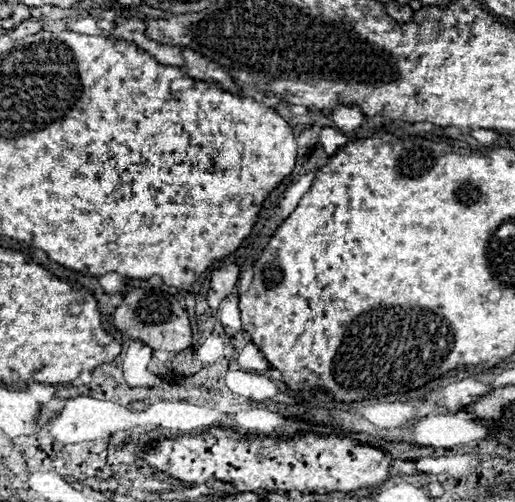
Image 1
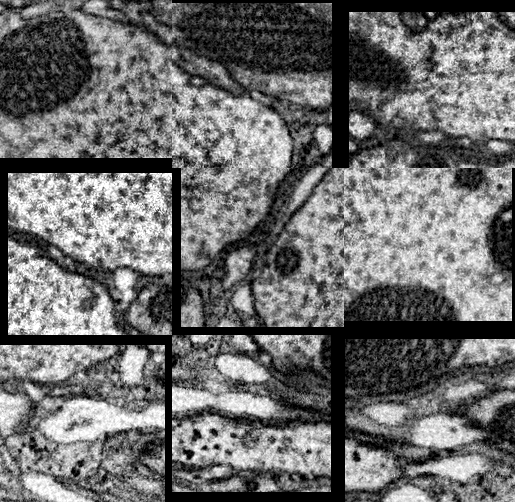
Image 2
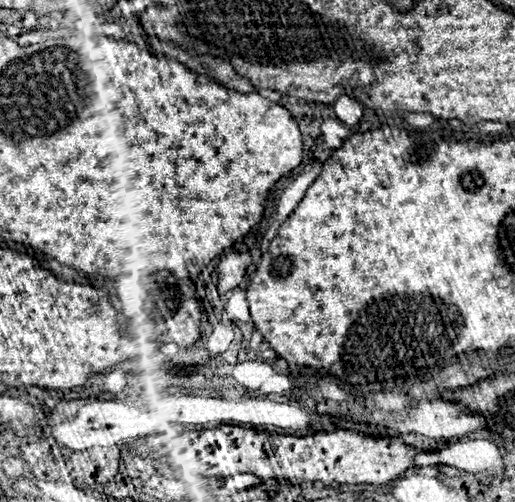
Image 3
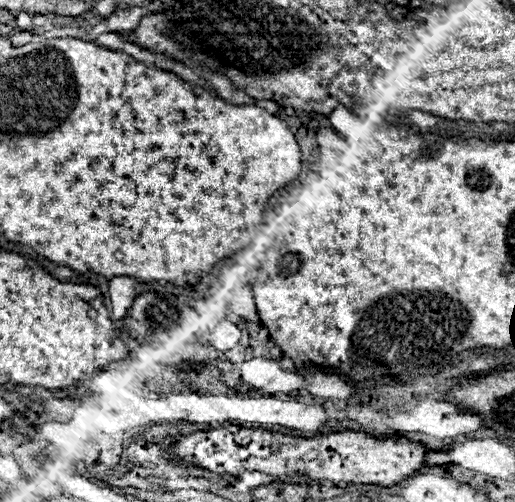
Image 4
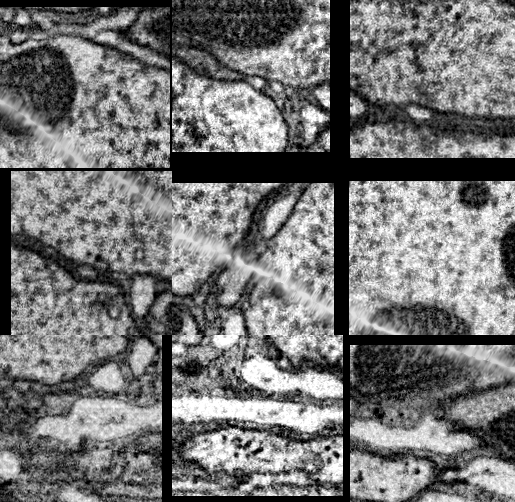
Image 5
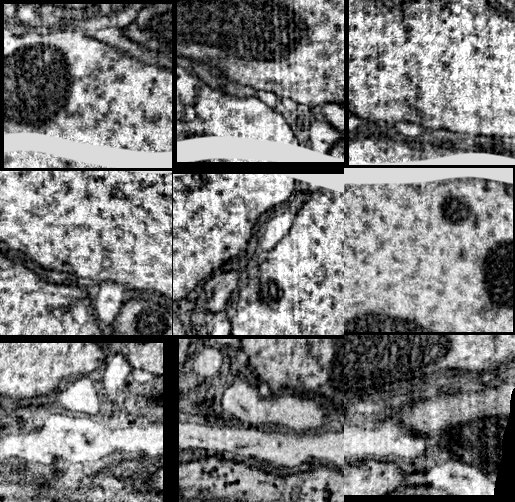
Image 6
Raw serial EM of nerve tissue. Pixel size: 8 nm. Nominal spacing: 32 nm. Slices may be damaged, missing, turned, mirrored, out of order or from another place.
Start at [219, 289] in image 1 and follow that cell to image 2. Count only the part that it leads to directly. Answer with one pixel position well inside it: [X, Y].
[237, 265]

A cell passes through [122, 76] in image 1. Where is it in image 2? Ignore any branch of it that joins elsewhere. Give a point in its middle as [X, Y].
[96, 130]

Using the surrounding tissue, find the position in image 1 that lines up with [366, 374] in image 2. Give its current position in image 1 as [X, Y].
[362, 373]

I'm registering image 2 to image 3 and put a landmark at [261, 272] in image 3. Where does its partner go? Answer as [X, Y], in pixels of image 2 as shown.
[268, 264]

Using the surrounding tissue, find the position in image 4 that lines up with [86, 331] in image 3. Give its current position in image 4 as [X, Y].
[79, 332]

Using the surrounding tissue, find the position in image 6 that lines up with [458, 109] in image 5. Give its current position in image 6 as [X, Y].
[449, 126]

